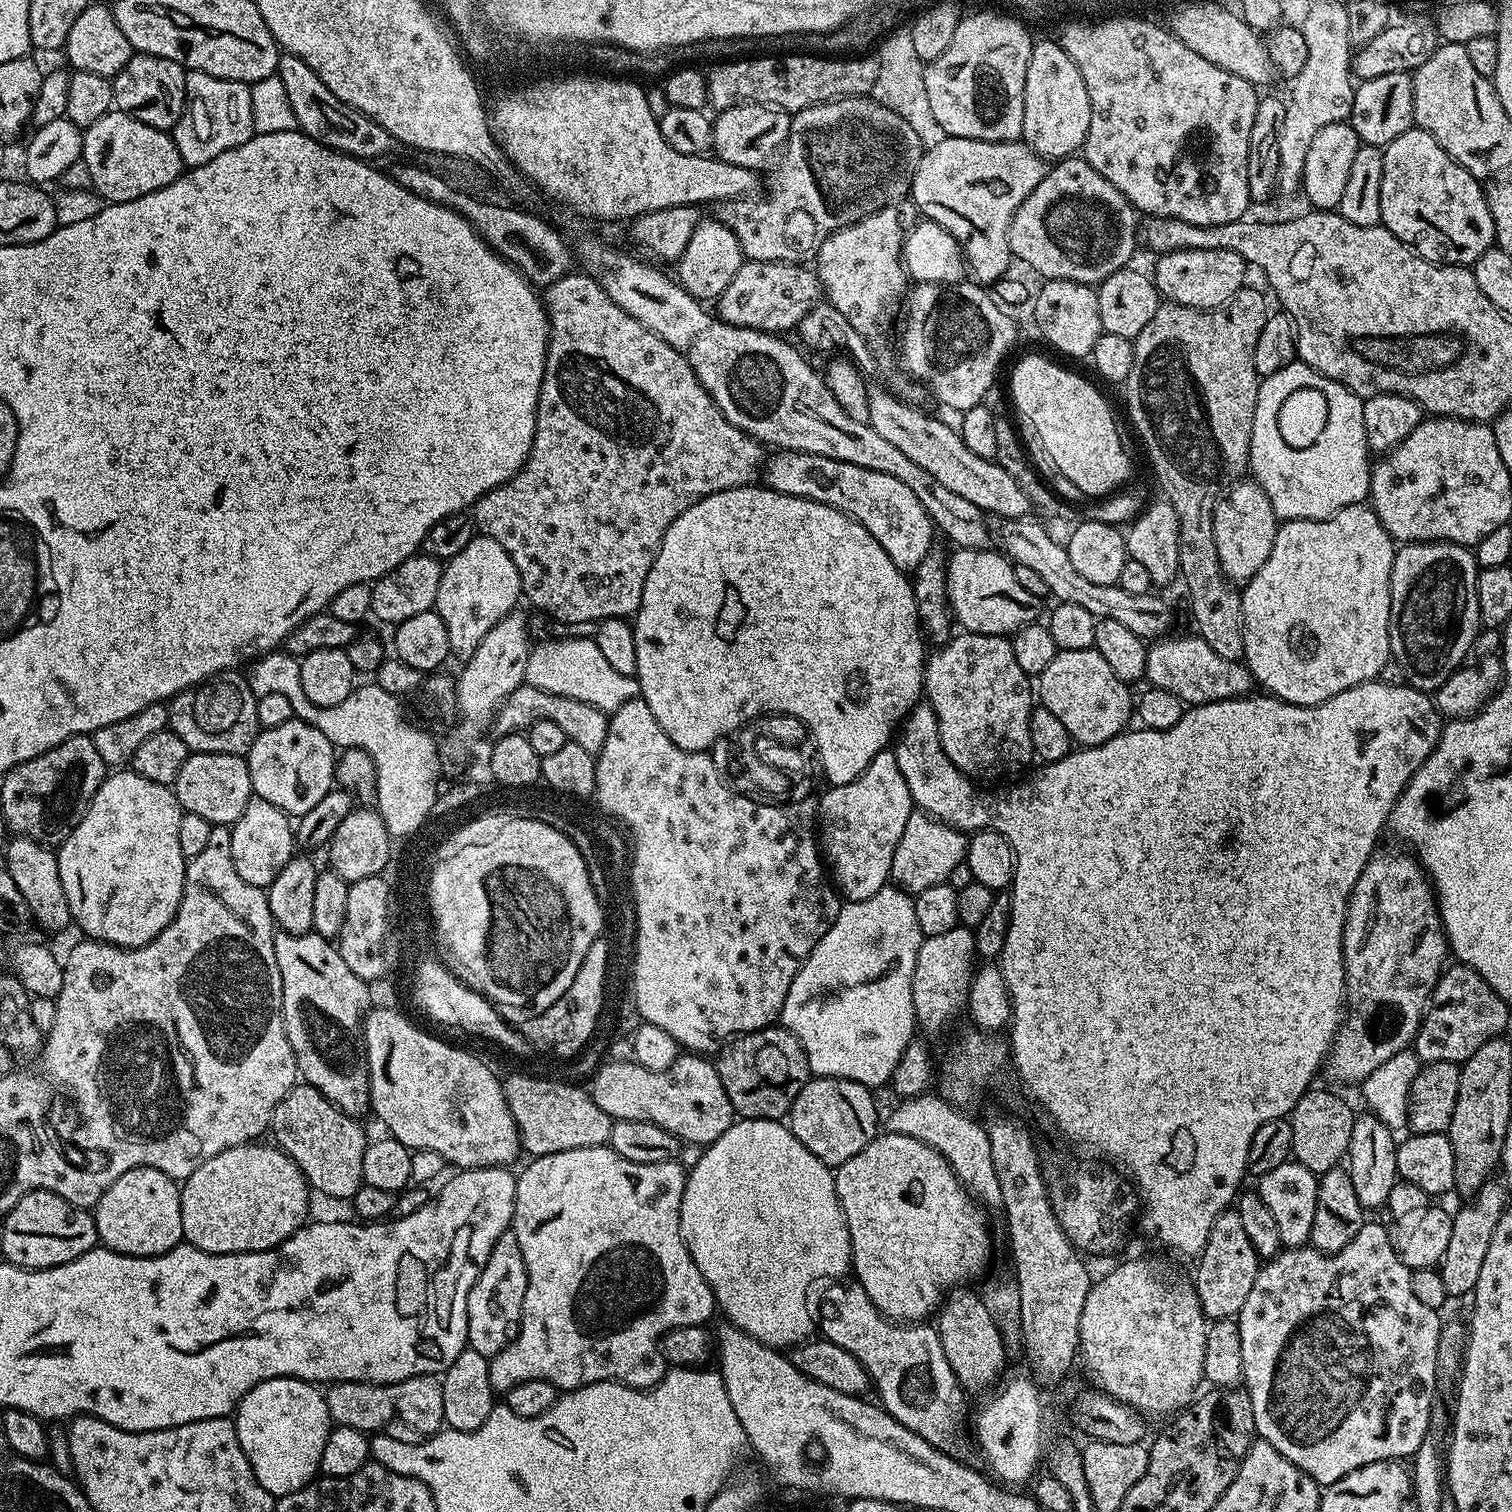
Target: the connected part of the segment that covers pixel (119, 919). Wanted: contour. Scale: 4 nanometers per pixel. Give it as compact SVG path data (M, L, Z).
M116 770L105 775L82 822L78 822L78 826L74 826L70 838L66 838L56 852L58 874L62 878L62 890L66 890L66 902L70 902L70 914L75 927L80 927L84 931L85 937L100 940L104 944L113 944L119 948L137 948L146 946L151 940L158 938L158 934L162 934L162 930L166 930L166 926L170 926L170 922L176 917L176 911L182 902L182 890L184 889L186 858L182 854L182 846L178 846L178 822L181 815L180 803L175 791L169 785L150 782L150 778L142 778L137 772L131 770Z

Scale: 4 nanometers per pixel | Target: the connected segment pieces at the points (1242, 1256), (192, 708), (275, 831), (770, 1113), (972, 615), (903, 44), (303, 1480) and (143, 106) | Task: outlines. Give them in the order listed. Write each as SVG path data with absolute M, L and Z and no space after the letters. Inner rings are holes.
M1225 1210L1214 1218L1214 1226L1210 1226L1210 1234L1206 1238L1206 1246L1200 1251L1198 1263L1194 1287L1205 1317L1209 1321L1239 1317L1250 1294L1250 1286L1254 1286L1254 1278L1262 1267L1262 1260L1254 1246L1250 1246L1250 1238L1242 1227L1242 1218L1238 1218L1234 1210Z
M236 670L219 672L172 697L168 704L168 728L186 742L189 753L217 752L244 756L256 735L262 731L258 722L257 699L250 690L247 675Z
M253 795L246 810L242 810L242 818L231 825L231 830L234 870L238 870L238 874L250 882L250 886L267 889L274 878L278 878L282 866L286 866L286 862L290 862L294 855L293 821L287 812L278 810L278 806Z
M783 1026L745 1032L743 1036L725 1043L719 1056L715 1066L732 1103L733 1113L749 1120L783 1121L794 1098L798 1098L798 1090L802 1090L810 1079L804 1048L796 1035Z
M961 548L953 551L953 556L950 555L946 560L946 591L948 593L948 607L954 617L955 623L959 625L963 631L977 632L978 634L986 634L987 636L1006 636L1011 637L1019 628L1024 628L1028 624L1035 624L1041 619L1040 604L1042 604L1041 597L1030 594L1030 590L1022 587L1022 582L1018 582L1018 574L1011 560L1007 556L1001 554L999 551L985 550L982 548Z
M902 24L893 27L879 43L876 57L880 64L880 75L887 84L896 82L898 86L886 86L879 84L874 87L872 94L879 102L886 104L889 109L899 114L904 121L908 122L914 134L918 135L919 142L924 148L938 146L945 140L946 134L934 119L931 113L929 98L924 87L924 66L920 61L913 45L911 25Z
M279 1376L273 1380L263 1380L251 1388L237 1404L234 1423L238 1442L254 1470L254 1478L258 1478L261 1486L274 1498L294 1494L294 1490L302 1490L317 1479L322 1450L326 1450L326 1438L334 1427L324 1398L325 1393L307 1380L298 1380L295 1376Z
M145 52L133 54L117 76L111 77L112 102L117 112L125 112L146 126L171 130L182 118L186 98L186 69L170 58L158 58Z

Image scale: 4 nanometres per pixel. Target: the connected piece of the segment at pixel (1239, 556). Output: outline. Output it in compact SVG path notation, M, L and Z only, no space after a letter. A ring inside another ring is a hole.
M1244 478L1228 489L1213 512L1214 546L1227 581L1243 586L1262 570L1266 558L1270 558L1270 550L1274 550L1277 527L1274 506L1270 506L1270 498L1266 498L1259 484Z

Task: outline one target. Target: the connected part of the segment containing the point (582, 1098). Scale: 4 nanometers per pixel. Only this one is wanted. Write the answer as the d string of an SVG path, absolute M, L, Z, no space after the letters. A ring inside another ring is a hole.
M512 1076L509 1080L503 1081L504 1086L504 1100L508 1103L508 1109L512 1115L512 1120L516 1124L516 1132L520 1135L520 1146L529 1157L535 1158L538 1156L545 1156L546 1154L558 1154L562 1150L578 1150L579 1148L598 1148L608 1144L610 1138L610 1130L612 1129L612 1117L606 1114L606 1110L602 1110L602 1106L598 1106L592 1101L591 1095L587 1091L584 1092L572 1082L565 1082L560 1080L539 1080L536 1076Z

